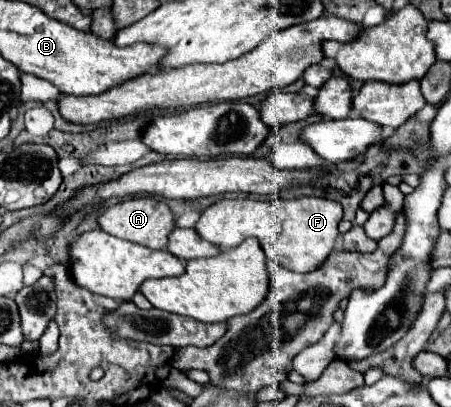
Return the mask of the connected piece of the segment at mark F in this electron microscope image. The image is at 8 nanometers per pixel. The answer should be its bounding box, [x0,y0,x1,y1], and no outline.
[194,196,342,272]

